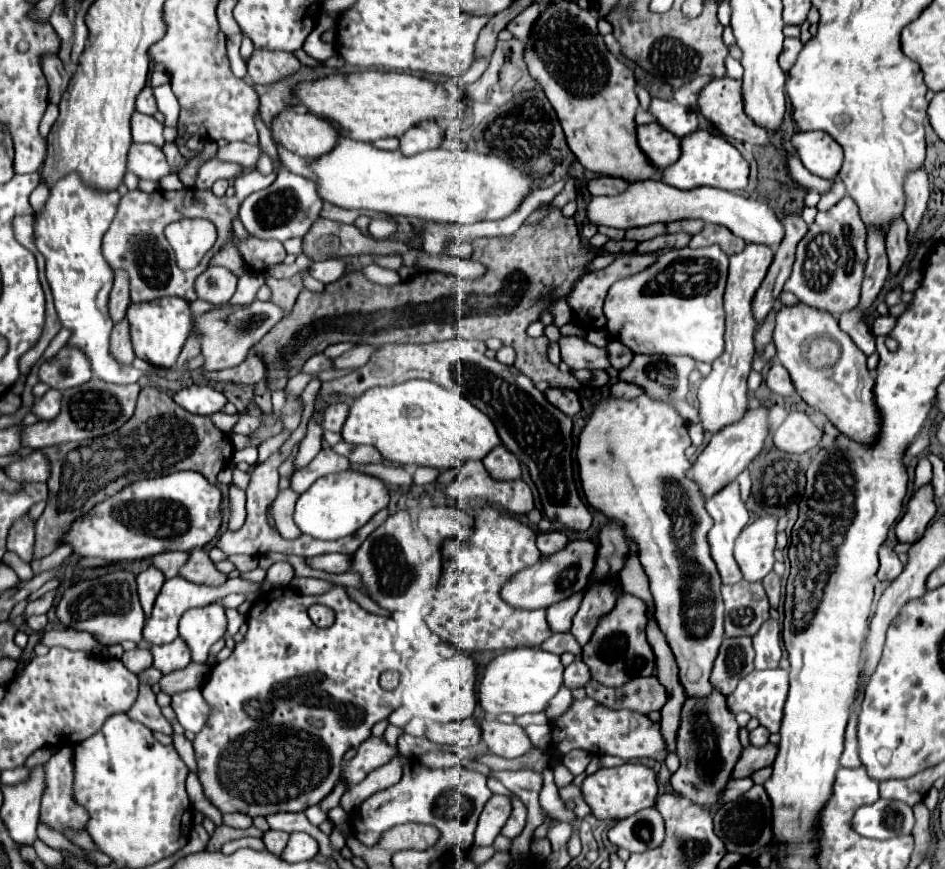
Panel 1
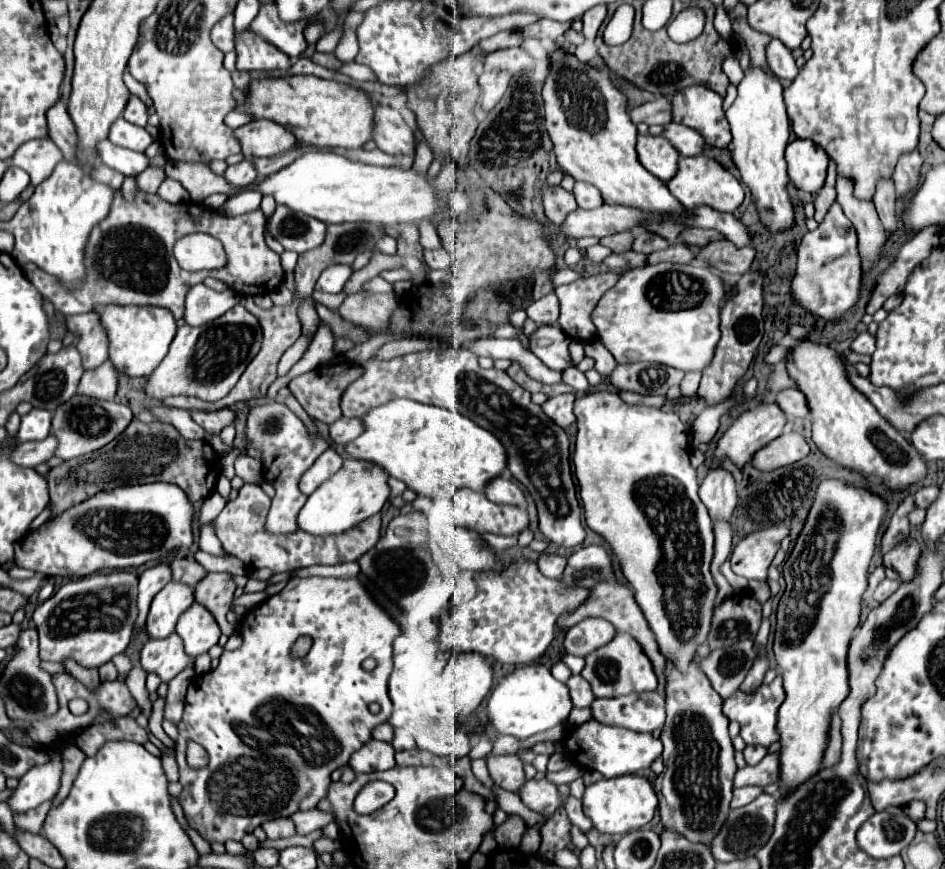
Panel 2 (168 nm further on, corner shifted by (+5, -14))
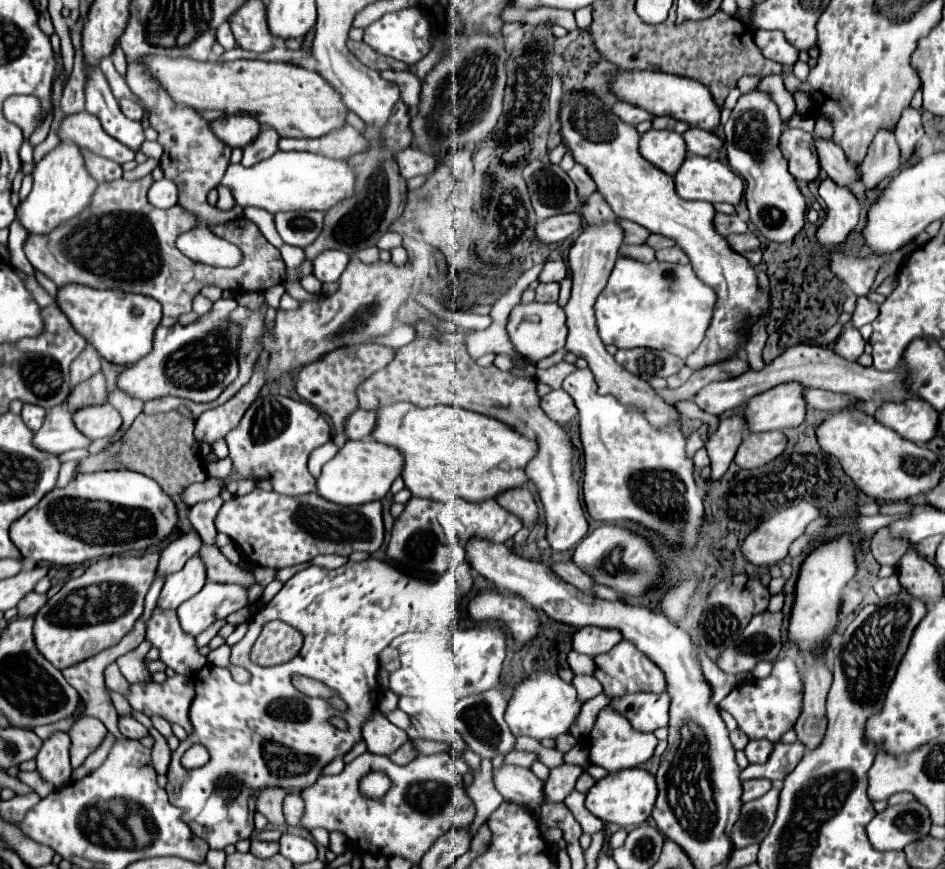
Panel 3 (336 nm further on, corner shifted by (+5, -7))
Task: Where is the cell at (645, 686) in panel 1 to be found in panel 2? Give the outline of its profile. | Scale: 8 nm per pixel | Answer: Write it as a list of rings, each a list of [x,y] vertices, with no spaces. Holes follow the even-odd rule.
[[[658,691],[630,693],[614,699],[594,699],[590,709],[592,717],[606,725],[618,725],[642,733],[652,733],[662,727],[666,719],[664,697]]]

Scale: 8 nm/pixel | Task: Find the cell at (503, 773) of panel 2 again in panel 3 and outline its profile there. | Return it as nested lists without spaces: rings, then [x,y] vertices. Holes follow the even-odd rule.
[[[500,766],[494,770],[494,784],[496,790],[504,796],[506,802],[514,802],[538,818],[540,832],[544,834],[546,826],[540,820],[540,806],[544,802],[544,788],[542,780],[538,780],[530,768],[518,766]]]

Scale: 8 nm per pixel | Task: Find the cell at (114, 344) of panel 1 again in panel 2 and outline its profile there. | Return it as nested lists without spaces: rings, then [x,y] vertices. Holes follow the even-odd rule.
[[[104,361],[100,367],[86,371],[78,385],[80,395],[90,395],[104,401],[112,401],[116,397],[116,391],[118,391],[118,371],[112,365],[112,361]]]

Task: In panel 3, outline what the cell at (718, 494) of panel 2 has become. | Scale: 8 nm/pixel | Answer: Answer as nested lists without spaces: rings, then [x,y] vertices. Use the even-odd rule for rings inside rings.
[[[742,414],[720,420],[718,428],[708,436],[706,450],[712,460],[712,478],[718,480],[734,460],[734,452],[738,448],[738,442],[742,442],[744,432],[748,432],[748,422]]]

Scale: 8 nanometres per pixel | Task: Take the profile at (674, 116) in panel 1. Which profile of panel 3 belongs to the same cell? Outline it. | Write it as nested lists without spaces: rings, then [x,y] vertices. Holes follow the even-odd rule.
[[[700,128],[688,130],[684,134],[684,140],[686,140],[688,152],[698,154],[698,156],[716,156],[724,146],[724,142],[714,132],[706,132]]]

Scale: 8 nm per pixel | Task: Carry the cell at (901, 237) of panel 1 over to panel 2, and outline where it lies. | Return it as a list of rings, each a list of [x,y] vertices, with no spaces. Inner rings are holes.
[[[882,179],[882,183],[878,183],[874,195],[874,207],[886,229],[886,237],[890,237],[898,227],[898,207],[896,207],[894,183],[890,179]]]

